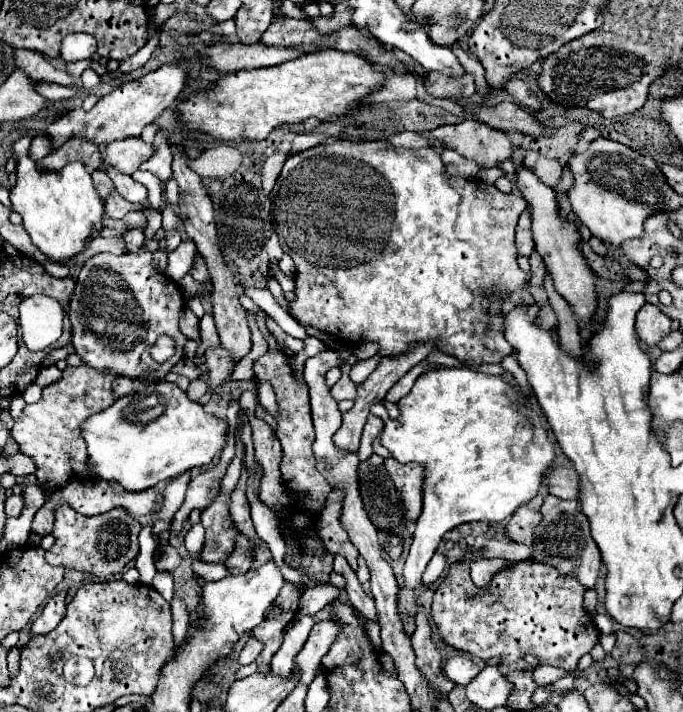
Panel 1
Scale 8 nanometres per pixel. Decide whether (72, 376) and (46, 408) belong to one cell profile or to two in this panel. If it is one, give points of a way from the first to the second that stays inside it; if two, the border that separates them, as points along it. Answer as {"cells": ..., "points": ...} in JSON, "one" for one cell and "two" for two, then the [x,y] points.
{"cells":"one","points":[[55,390]]}

